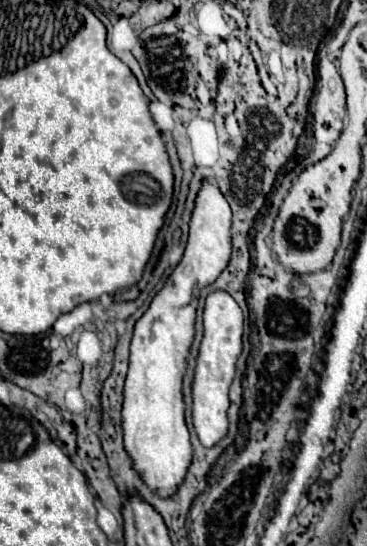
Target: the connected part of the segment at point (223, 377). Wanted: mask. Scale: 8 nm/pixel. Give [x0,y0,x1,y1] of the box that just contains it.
[193,291,243,447]

